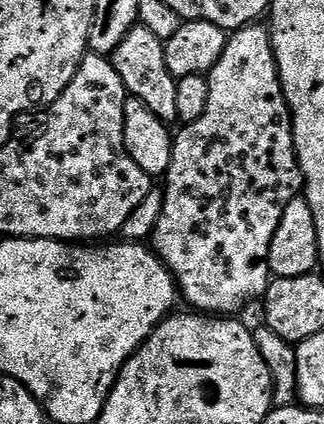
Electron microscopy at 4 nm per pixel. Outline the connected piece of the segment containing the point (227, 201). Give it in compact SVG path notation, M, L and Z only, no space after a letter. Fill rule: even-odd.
M252 23L243 29L236 29L228 36L227 47L221 59L211 69L207 77L209 87L209 103L201 115L201 119L184 124L180 133L174 134L173 159L169 163L169 171L162 186L163 206L161 219L157 219L157 227L149 238L150 248L156 253L164 267L175 278L178 292L188 301L190 308L202 311L207 315L235 315L238 309L246 307L250 301L258 302L267 296L267 288L271 286L273 274L269 263L269 247L273 247L273 235L277 235L277 227L281 224L281 215L285 215L285 207L293 198L300 196L303 189L303 172L299 166L299 156L295 154L295 129L291 126L291 108L287 105L283 84L279 78L279 68L275 58L275 49L271 45L271 34L262 24Z

